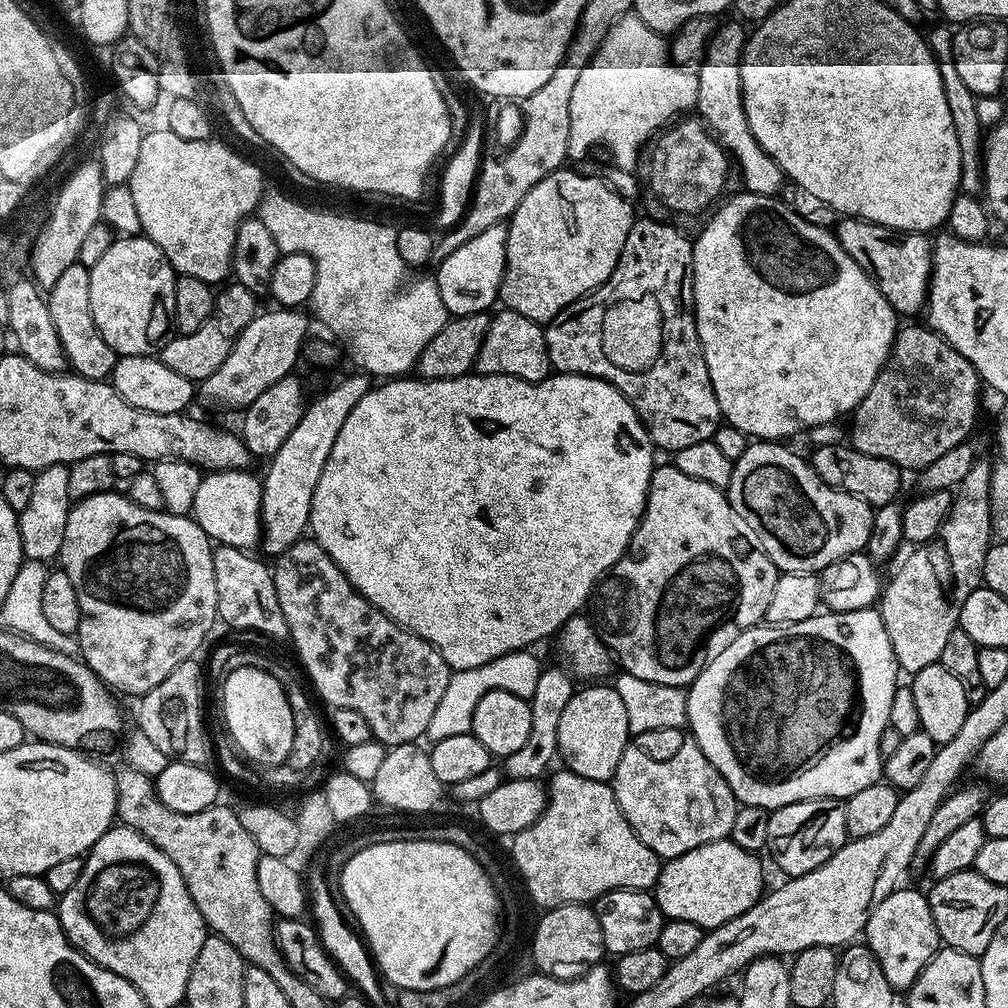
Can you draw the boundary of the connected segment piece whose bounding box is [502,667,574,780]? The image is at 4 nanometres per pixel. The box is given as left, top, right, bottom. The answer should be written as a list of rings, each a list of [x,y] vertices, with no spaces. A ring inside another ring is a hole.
[[[545,667],[538,678],[538,686],[534,686],[530,706],[530,738],[522,750],[514,750],[514,754],[503,757],[502,768],[510,780],[540,780],[543,772],[547,773],[553,767],[552,759],[557,759],[558,753],[558,722],[562,718],[562,710],[570,702],[574,691],[574,677],[571,672],[560,668]],[[573,684],[573,685],[572,685]],[[549,767],[549,768],[548,768]],[[548,768],[548,769],[547,769]]]

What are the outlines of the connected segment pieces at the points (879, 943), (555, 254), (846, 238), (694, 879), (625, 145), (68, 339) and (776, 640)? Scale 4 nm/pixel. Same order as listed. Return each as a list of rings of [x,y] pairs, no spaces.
[[[907,886],[897,888],[885,900],[878,902],[866,922],[862,936],[869,950],[878,958],[882,974],[886,974],[886,982],[890,982],[893,990],[911,988],[942,944],[930,914],[927,895]]]
[[[568,171],[551,172],[542,178],[542,182],[518,202],[518,210],[514,210],[506,224],[506,262],[498,293],[499,303],[507,311],[522,314],[522,318],[530,318],[541,326],[547,325],[566,306],[595,292],[611,278],[634,223],[632,204],[626,197],[619,196],[596,176]]]
[[[846,216],[838,220],[834,235],[850,258],[872,277],[897,315],[910,316],[923,311],[927,305],[928,283],[932,273],[932,242],[925,233],[893,230]]]
[[[727,838],[703,844],[686,854],[675,856],[661,867],[660,876],[656,879],[654,895],[658,906],[663,910],[665,917],[670,920],[694,922],[705,930],[722,926],[730,922],[730,918],[738,918],[738,914],[746,914],[750,906],[760,901],[766,888],[764,868],[760,865],[760,859],[757,853],[742,850],[742,846],[738,846],[733,840]]]
[[[624,16],[606,34],[596,56],[582,70],[574,85],[574,94],[570,97],[568,155],[573,161],[580,160],[588,148],[605,144],[618,167],[632,168],[644,143],[648,139],[651,141],[681,114],[691,113],[697,102],[696,72],[673,64],[665,37],[646,26],[640,16]]]
[[[72,264],[58,277],[52,288],[47,289],[46,299],[54,330],[62,342],[62,350],[68,359],[68,368],[75,375],[84,376],[87,380],[108,380],[112,375],[118,354],[100,336],[96,328],[94,314],[90,310],[90,274],[83,264]]]
[[[875,607],[849,612],[825,611],[824,616],[813,614],[810,618],[799,620],[783,626],[757,626],[748,628],[722,654],[718,654],[698,674],[698,678],[687,685],[692,701],[688,704],[688,712],[692,715],[691,739],[699,743],[702,754],[708,756],[711,764],[715,764],[719,772],[724,773],[724,781],[732,788],[740,804],[749,804],[775,810],[803,800],[847,800],[858,794],[858,790],[866,790],[866,786],[877,783],[882,776],[882,757],[879,752],[879,739],[889,725],[890,706],[898,687],[896,672],[898,665],[894,658],[894,646],[890,646],[890,634],[886,634],[886,626],[882,622],[879,611]]]

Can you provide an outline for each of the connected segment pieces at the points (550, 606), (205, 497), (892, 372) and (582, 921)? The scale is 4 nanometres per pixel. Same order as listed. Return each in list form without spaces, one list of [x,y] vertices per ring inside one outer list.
[[[479,374],[449,380],[392,378],[381,384],[384,385],[373,387],[362,402],[350,410],[350,418],[342,425],[330,458],[326,458],[308,519],[316,543],[334,558],[350,583],[375,608],[434,645],[453,672],[486,666],[486,662],[494,662],[494,658],[502,658],[502,654],[531,649],[536,646],[532,644],[546,639],[551,632],[552,635],[559,633],[562,625],[577,615],[587,600],[589,603],[600,581],[624,557],[634,530],[640,525],[644,503],[648,501],[654,445],[636,413],[635,404],[614,385],[597,376],[583,374],[550,374],[537,384],[513,376]]]
[[[226,470],[202,475],[190,515],[198,526],[202,526],[208,539],[216,544],[252,550],[255,544],[257,547],[261,543],[262,480],[259,475],[251,476],[250,473],[248,470]]]
[[[921,324],[897,331],[884,369],[851,417],[851,447],[874,458],[886,458],[901,470],[930,466],[946,450],[965,443],[980,412],[982,381],[972,363],[931,327]]]
[[[587,903],[559,904],[556,908],[549,908],[543,913],[544,917],[536,924],[536,933],[532,936],[532,960],[539,971],[555,980],[573,980],[590,969],[597,967],[606,953],[602,942],[602,926],[598,926],[595,911]]]

